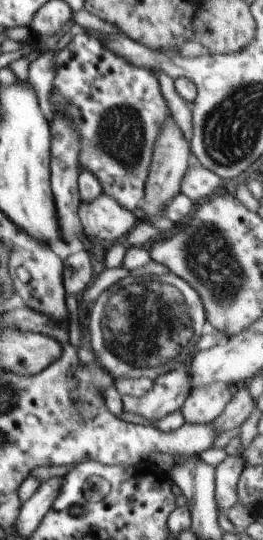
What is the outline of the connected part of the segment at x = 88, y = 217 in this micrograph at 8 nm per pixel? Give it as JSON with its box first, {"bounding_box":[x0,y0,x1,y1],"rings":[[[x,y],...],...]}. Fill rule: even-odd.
{"bounding_box":[78,193,137,243],"rings":[[[105,193],[99,194],[93,202],[81,202],[78,215],[84,232],[105,242],[115,243],[137,225],[133,211],[123,208]]]}

